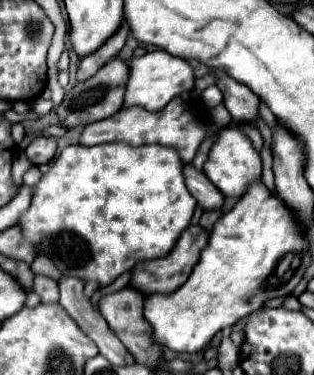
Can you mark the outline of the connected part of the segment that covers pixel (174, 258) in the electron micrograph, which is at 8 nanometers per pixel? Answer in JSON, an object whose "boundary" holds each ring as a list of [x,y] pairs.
{"boundary":[[[189,225],[189,227],[181,233],[179,241],[175,243],[175,247],[171,249],[171,253],[169,253],[167,257],[163,257],[163,259],[153,259],[153,261],[141,261],[139,265],[135,265],[133,277],[131,277],[131,287],[141,289],[145,295],[149,295],[149,293],[171,293],[171,291],[179,289],[179,287],[187,281],[187,277],[191,275],[193,267],[197,265],[199,255],[201,255],[201,251],[205,249],[207,241],[209,241],[209,233],[207,233],[203,227],[199,227],[199,225]]]}

